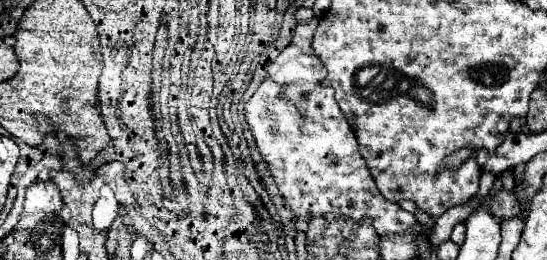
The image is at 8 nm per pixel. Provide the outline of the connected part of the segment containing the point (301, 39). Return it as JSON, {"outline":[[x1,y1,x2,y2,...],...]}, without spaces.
{"outline":[[313,17,309,23,299,23,295,27,293,41,267,65,267,79,245,103,245,119,249,131,255,139,255,145,263,161,269,167,271,177,275,179,275,185,279,187,283,205,293,211,295,219,305,221,309,221,311,217,335,219,343,215,353,219,355,223,363,223,363,219,369,217,373,221,377,235,405,233,415,223,413,213,403,211,397,203,391,203,381,195,365,159,361,157,356,136,353,135,347,119,343,117,341,109,333,99,331,87,321,85,327,77,327,71,323,63,319,63,319,57,311,51,311,39,317,29,317,21,319,19]]}

